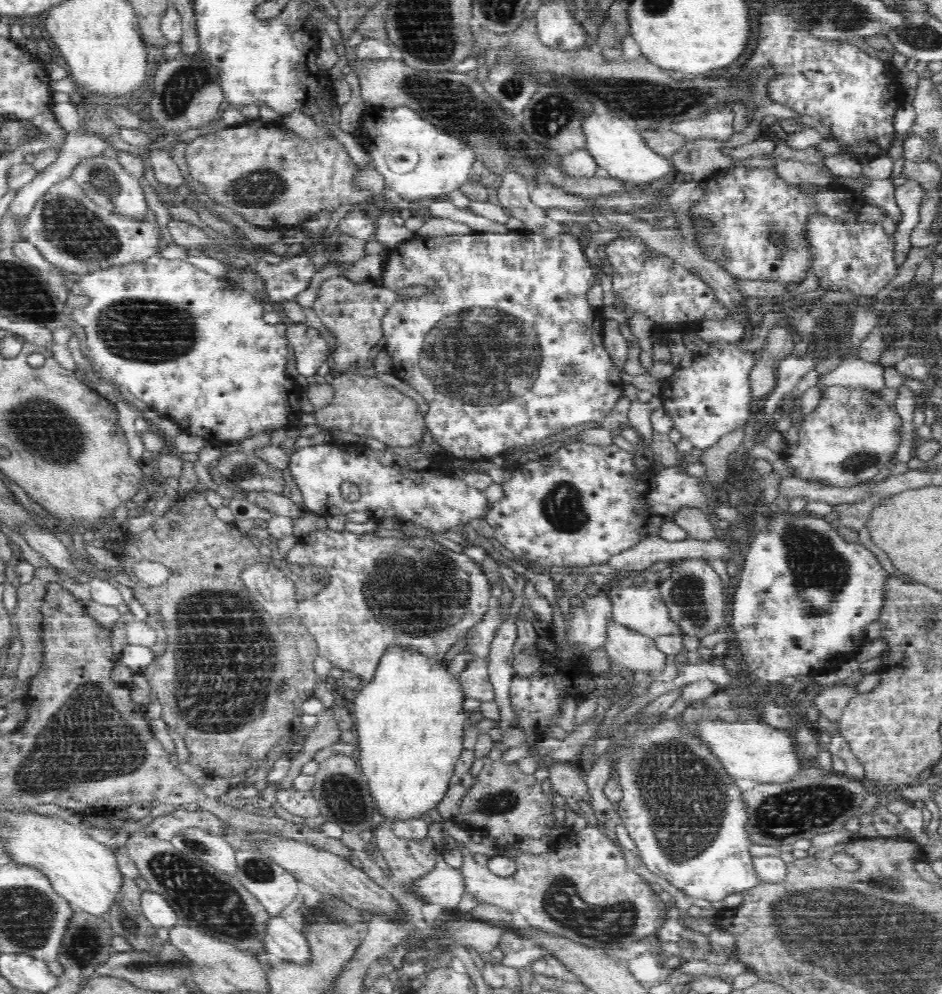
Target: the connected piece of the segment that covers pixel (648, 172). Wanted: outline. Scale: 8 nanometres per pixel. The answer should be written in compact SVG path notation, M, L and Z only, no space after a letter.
M592 112L584 118L582 131L586 137L584 148L588 149L598 166L605 168L613 179L634 187L638 184L662 182L675 175L672 160L652 151L644 136L640 135L640 130L632 128L632 124L617 116Z

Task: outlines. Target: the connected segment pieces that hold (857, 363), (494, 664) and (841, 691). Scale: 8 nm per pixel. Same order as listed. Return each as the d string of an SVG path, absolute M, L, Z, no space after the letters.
M852 353L844 356L835 370L822 375L819 382L824 386L838 384L844 388L886 389L882 366L853 357Z
M514 618L503 622L495 632L490 643L489 655L485 658L488 661L488 671L490 672L490 683L495 690L495 702L499 706L501 717L499 727L503 731L516 728L515 714L511 707L510 685L512 684L514 654L514 642L518 641L518 630Z
M831 685L824 686L822 692L813 696L814 706L820 715L825 716L832 722L838 722L844 707L856 696L854 685Z

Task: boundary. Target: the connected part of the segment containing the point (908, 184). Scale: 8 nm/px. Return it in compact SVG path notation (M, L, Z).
M901 180L897 182L895 188L895 199L900 208L902 220L897 224L896 234L894 234L894 259L898 264L906 260L910 248L910 232L918 226L920 222L920 202L924 200L924 188L914 180Z

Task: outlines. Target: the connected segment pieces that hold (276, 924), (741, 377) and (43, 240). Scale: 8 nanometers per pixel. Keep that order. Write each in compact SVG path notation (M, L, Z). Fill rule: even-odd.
M281 916L271 917L266 927L265 952L273 960L311 962L308 940L302 931L294 930Z
M710 342L709 346L708 353L694 358L690 366L675 367L672 376L662 380L663 391L660 394L662 406L674 421L674 429L680 431L682 438L702 451L717 444L725 435L743 428L751 417L751 368L758 358L757 353L739 349L736 342Z
M72 177L59 180L42 199L38 199L25 222L25 230L26 240L57 270L79 275L143 261L160 251L158 225L100 210Z

